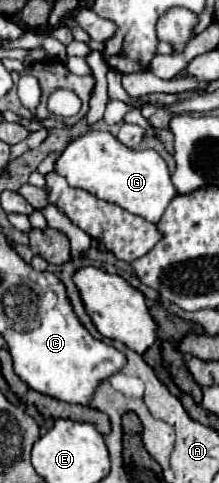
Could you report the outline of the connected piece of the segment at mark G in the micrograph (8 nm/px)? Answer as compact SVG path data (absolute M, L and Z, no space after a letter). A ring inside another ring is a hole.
M88 130L84 136L72 140L60 154L56 172L64 176L70 186L82 188L106 202L118 204L152 224L160 222L172 198L178 196L178 190L170 178L170 168L156 150L126 148L110 132Z

